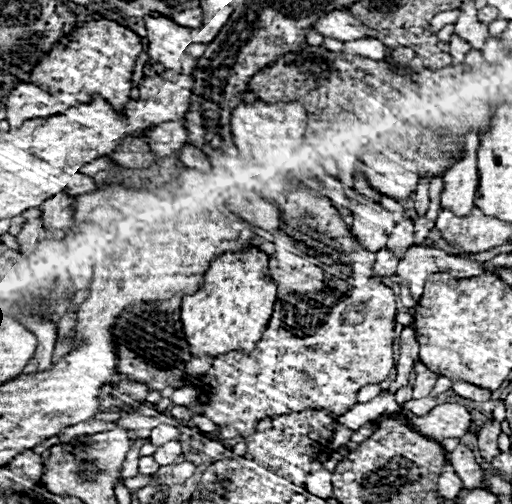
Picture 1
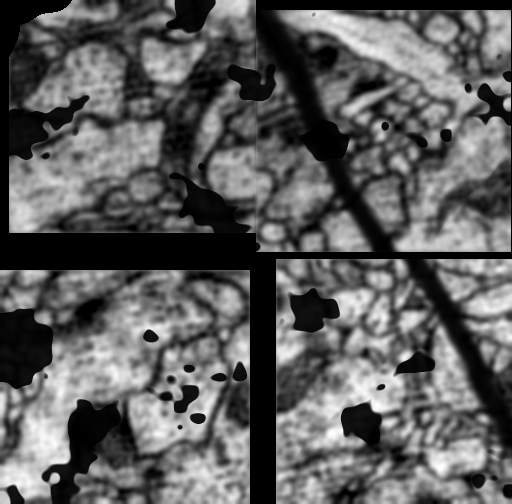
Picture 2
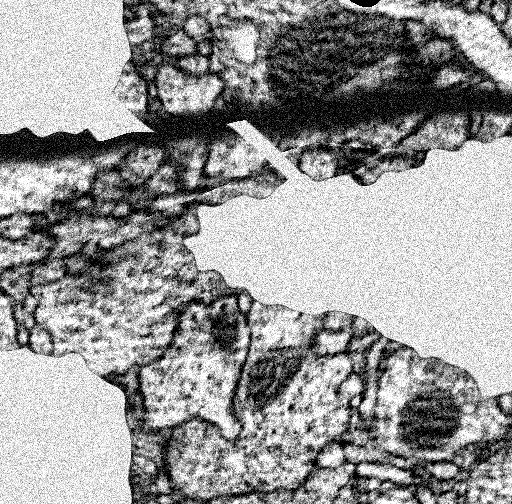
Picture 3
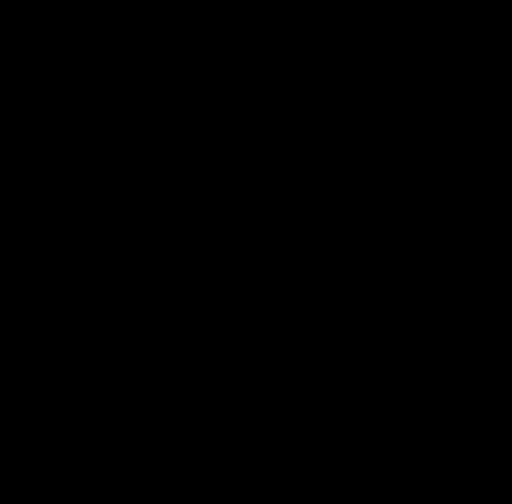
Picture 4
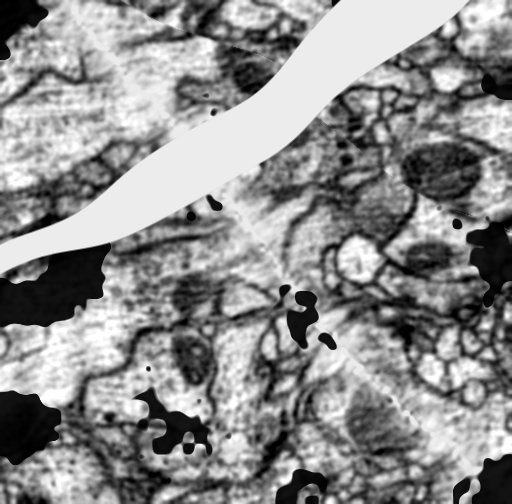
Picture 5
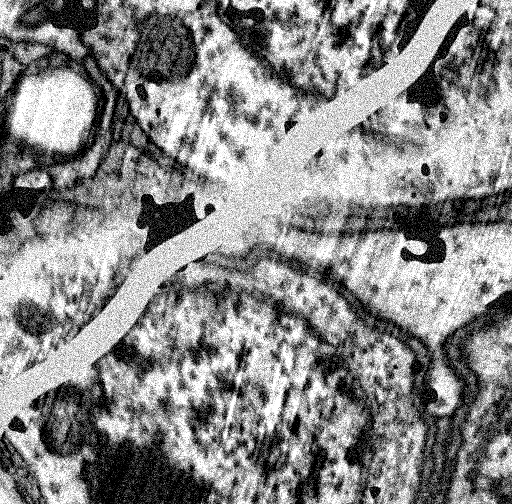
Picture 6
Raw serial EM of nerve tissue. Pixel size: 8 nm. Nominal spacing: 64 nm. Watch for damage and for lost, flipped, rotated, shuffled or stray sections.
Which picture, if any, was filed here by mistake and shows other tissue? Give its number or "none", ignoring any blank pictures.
6

